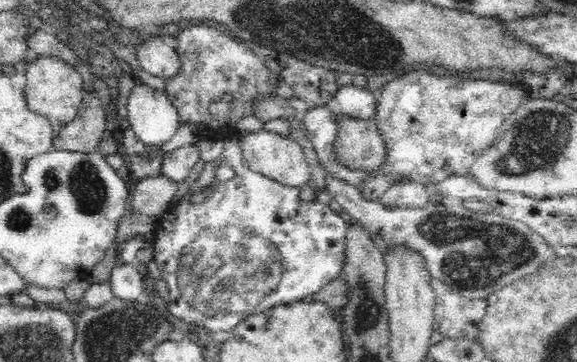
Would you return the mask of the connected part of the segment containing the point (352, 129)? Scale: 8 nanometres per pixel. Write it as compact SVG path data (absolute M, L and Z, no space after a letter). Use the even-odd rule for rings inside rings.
M342 113L335 114L333 121L337 133L332 154L336 162L352 172L373 173L388 152L373 119L354 119Z

